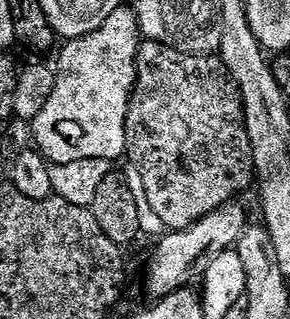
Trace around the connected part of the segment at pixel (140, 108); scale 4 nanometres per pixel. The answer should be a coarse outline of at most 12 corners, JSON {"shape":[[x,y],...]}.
{"shape":[[147,39],[128,136],[170,230],[254,176],[217,55]]}

